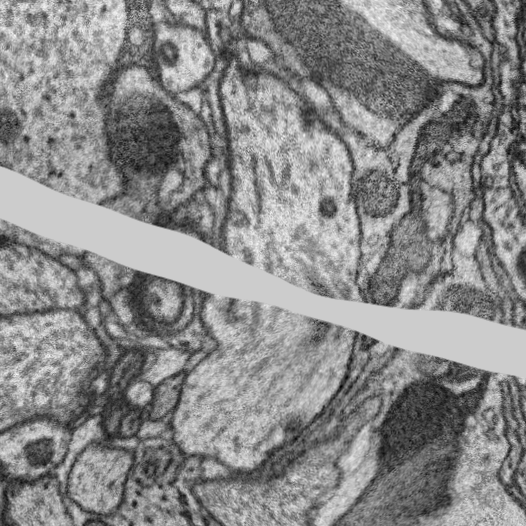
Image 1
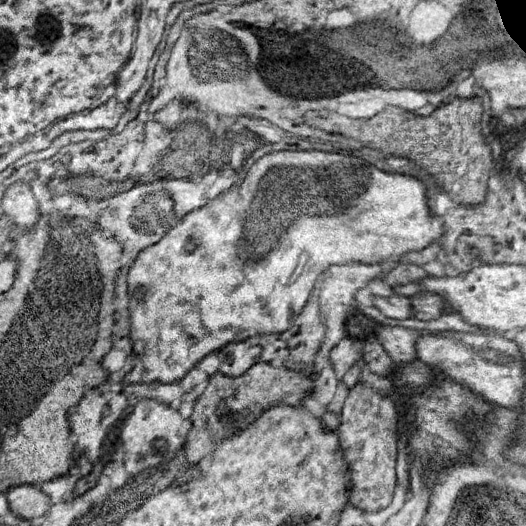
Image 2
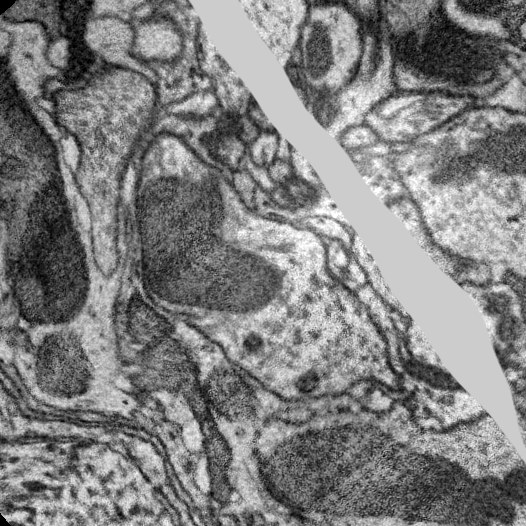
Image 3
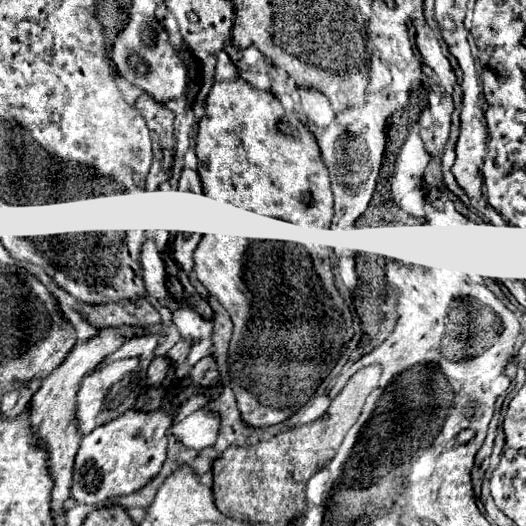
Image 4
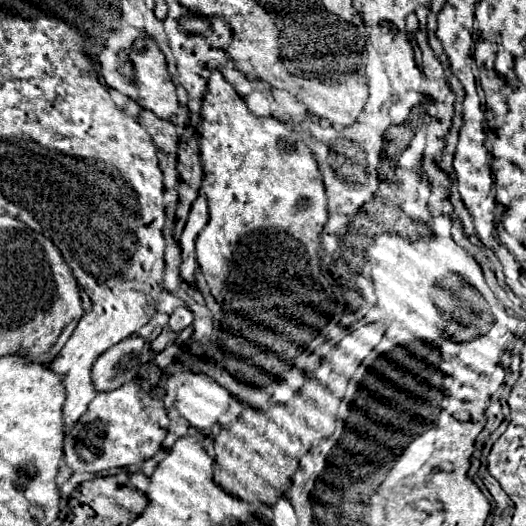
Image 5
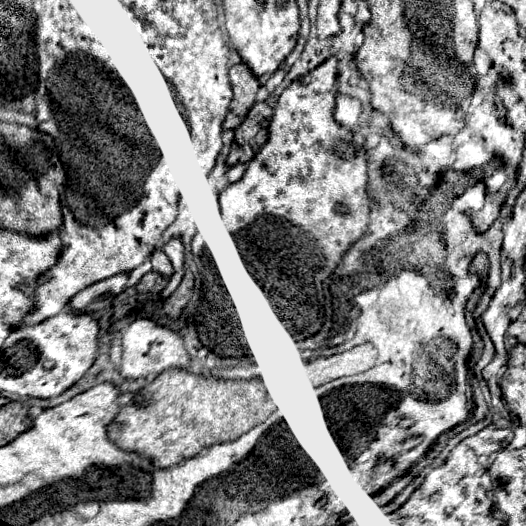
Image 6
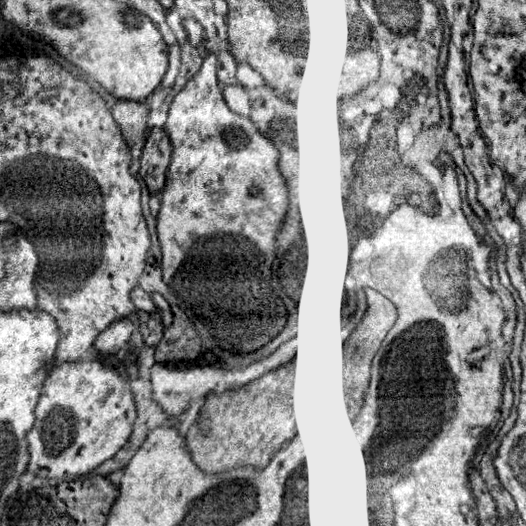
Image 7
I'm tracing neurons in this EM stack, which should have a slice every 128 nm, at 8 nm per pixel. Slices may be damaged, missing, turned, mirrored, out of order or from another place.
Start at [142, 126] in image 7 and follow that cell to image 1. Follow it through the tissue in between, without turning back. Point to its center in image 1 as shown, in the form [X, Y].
[160, 141]

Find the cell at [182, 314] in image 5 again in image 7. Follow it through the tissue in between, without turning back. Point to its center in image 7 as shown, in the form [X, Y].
[143, 301]

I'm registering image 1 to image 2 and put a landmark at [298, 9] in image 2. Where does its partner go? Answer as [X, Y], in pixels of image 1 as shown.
[478, 429]

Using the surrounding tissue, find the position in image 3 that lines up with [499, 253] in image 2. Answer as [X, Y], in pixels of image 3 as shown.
[186, 44]

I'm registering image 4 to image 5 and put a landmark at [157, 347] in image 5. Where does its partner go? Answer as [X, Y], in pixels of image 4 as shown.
[163, 362]

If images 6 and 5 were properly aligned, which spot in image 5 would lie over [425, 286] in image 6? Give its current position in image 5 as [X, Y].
[400, 230]

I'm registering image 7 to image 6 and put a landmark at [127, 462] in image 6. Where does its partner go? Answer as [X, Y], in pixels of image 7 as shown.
[220, 495]

